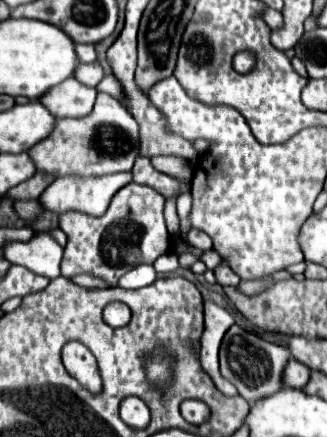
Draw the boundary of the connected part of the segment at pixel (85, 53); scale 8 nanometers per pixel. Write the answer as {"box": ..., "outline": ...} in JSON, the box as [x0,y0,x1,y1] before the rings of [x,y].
{"box":[76,44,96,62],"outline":[[[78,44],[76,52],[78,52],[78,56],[80,56],[82,62],[94,62],[96,60],[96,48],[94,48],[94,44]]]}

